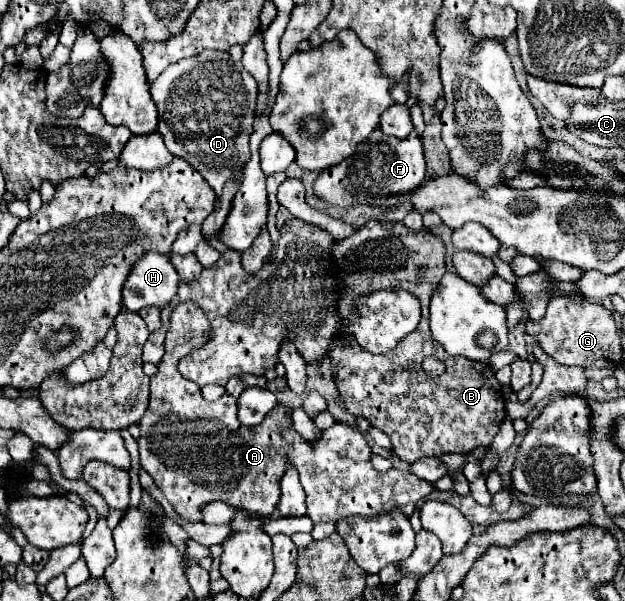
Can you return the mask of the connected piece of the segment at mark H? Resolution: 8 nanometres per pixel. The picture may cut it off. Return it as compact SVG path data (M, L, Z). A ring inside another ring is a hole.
M146 252L134 262L126 278L122 304L130 312L140 312L146 306L164 308L178 292L178 282L178 272L166 254Z

